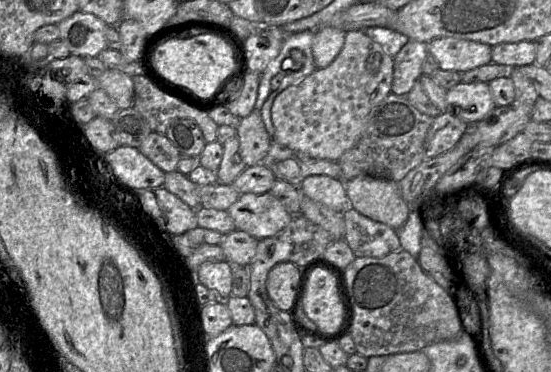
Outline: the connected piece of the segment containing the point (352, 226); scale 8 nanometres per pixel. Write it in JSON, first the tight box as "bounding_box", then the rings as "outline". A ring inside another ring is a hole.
{"bounding_box":[343,206,402,257],"outline":[[[348,206],[343,211],[345,223],[344,240],[355,257],[384,257],[402,250],[396,231],[383,223],[374,221]]]}

